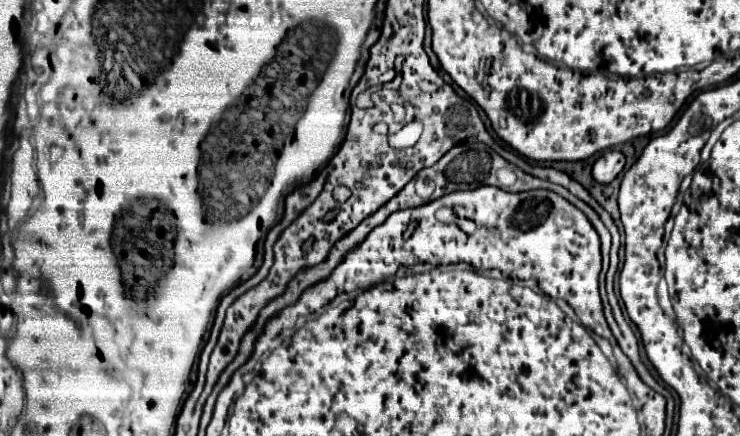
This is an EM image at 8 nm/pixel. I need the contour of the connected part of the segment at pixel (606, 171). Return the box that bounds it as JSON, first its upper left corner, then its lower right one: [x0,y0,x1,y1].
[592,151,624,183]

